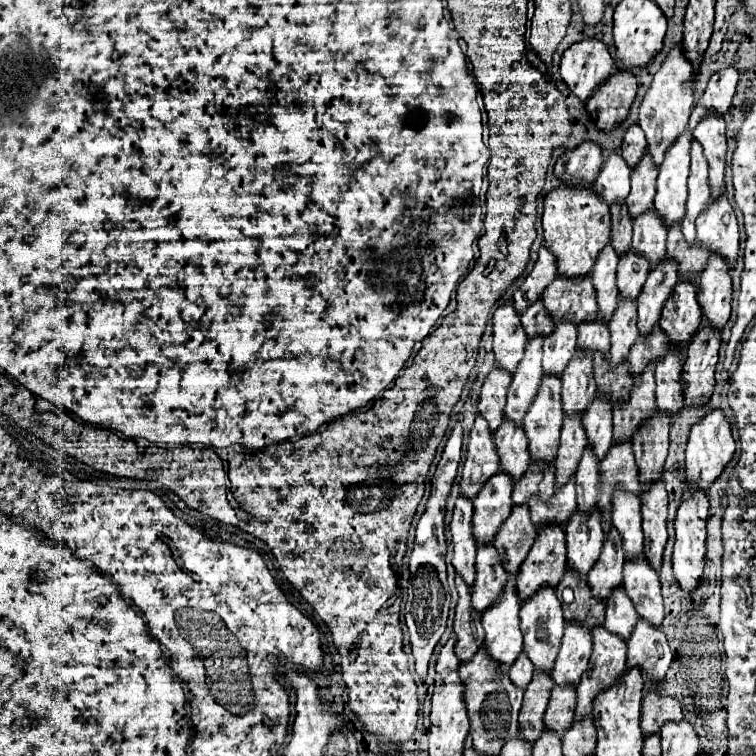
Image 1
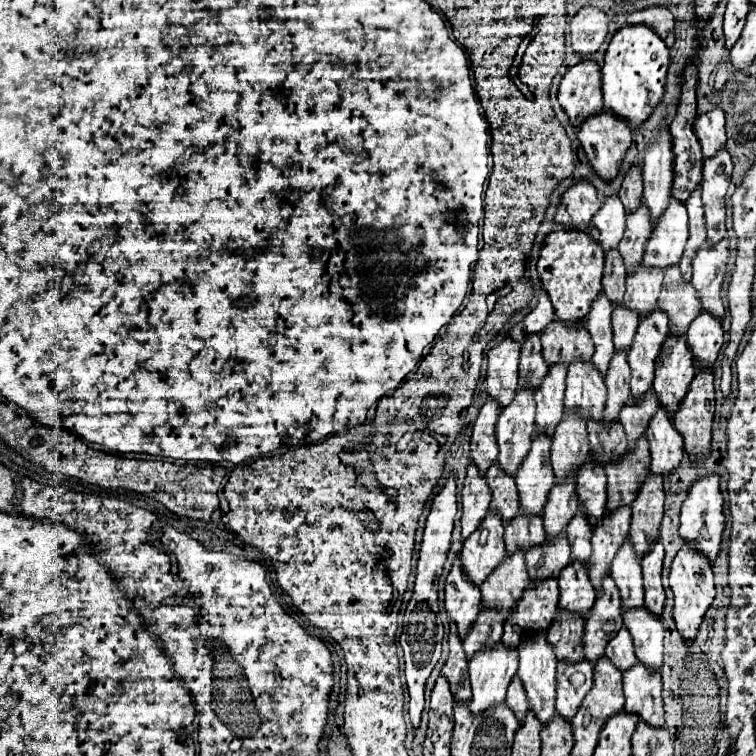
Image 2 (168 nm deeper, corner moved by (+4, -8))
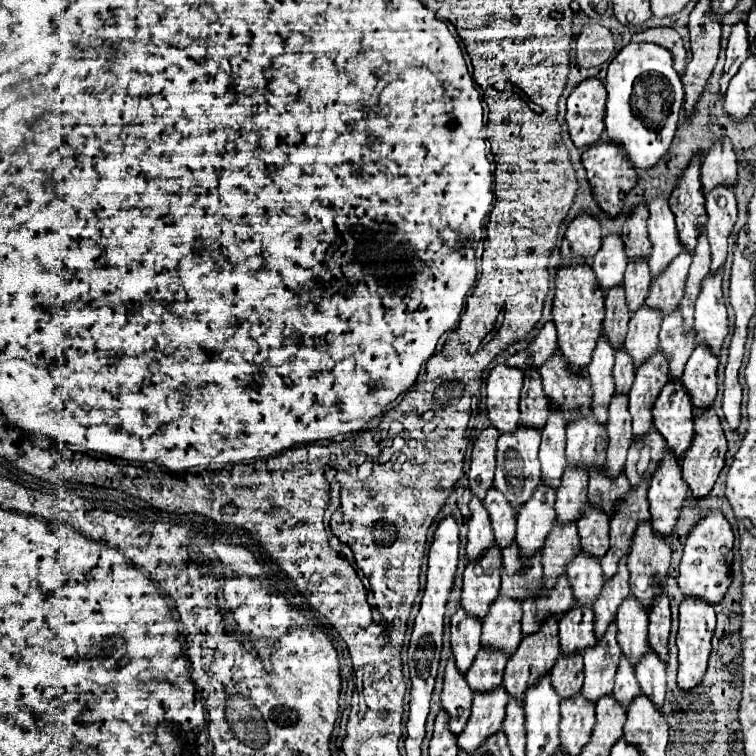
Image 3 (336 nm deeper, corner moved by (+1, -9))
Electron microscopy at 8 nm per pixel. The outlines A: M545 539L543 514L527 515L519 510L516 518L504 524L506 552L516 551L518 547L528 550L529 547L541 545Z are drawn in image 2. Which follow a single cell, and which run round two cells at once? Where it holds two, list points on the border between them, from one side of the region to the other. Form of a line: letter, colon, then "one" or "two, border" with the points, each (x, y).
A: one

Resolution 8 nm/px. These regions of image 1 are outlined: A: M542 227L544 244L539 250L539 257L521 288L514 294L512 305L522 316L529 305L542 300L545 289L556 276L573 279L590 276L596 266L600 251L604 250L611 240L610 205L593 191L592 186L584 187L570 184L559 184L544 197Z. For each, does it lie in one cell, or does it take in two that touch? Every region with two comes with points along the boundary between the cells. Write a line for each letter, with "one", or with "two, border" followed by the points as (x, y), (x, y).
A: two, border (544, 243), (544, 246), (553, 256), (557, 275)

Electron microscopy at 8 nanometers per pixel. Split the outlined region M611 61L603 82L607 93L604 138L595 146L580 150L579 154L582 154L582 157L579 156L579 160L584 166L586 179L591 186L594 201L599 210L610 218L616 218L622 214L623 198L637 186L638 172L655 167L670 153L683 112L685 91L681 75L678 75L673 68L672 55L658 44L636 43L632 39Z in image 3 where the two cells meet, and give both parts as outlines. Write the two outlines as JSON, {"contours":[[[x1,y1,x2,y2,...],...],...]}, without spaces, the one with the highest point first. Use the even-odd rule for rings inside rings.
{"contours":[[[632,39,611,61,608,66,608,74,603,82,607,93,604,138,607,142,613,142,623,148,626,157,636,171,649,170,670,153,685,102,681,75,678,75,673,68,674,62,670,52,658,44,649,42,636,43]],[[603,138,595,146,580,150,579,154,582,154,582,157,579,156,579,160,584,166,586,179,591,186,594,201,599,210,610,218,620,216,622,214,622,200,637,186,639,178,638,171,630,164,623,148,613,142,607,142]]]}

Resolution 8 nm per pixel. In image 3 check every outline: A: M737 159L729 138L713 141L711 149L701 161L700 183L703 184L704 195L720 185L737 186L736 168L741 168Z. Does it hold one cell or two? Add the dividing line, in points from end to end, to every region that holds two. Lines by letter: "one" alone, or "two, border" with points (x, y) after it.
A: one

